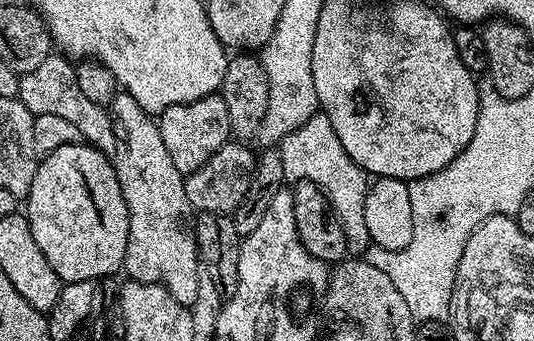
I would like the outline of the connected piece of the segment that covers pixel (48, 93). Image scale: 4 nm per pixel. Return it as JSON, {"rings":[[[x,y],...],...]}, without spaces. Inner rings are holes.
{"rings":[[[52,54],[45,58],[45,62],[41,62],[41,66],[22,73],[19,77],[17,99],[30,110],[34,117],[41,114],[54,114],[66,118],[68,122],[73,122],[73,126],[77,126],[80,137],[86,143],[93,145],[107,156],[114,157],[117,138],[113,138],[111,113],[104,105],[85,98],[85,93],[77,86],[75,64],[68,57]]]}

